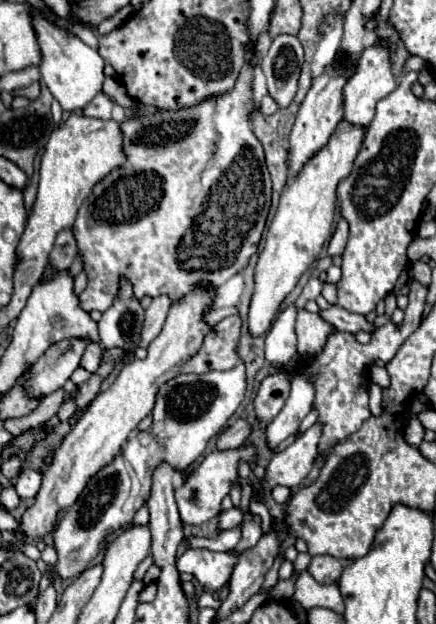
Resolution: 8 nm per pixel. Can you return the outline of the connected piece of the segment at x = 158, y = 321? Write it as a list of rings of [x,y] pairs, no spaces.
[[[167,296],[153,298],[151,306],[145,310],[145,322],[143,322],[141,338],[139,338],[137,346],[147,348],[149,342],[161,332],[161,328],[165,324],[165,318],[167,318],[167,312],[169,312],[169,306],[171,306],[171,300]]]

